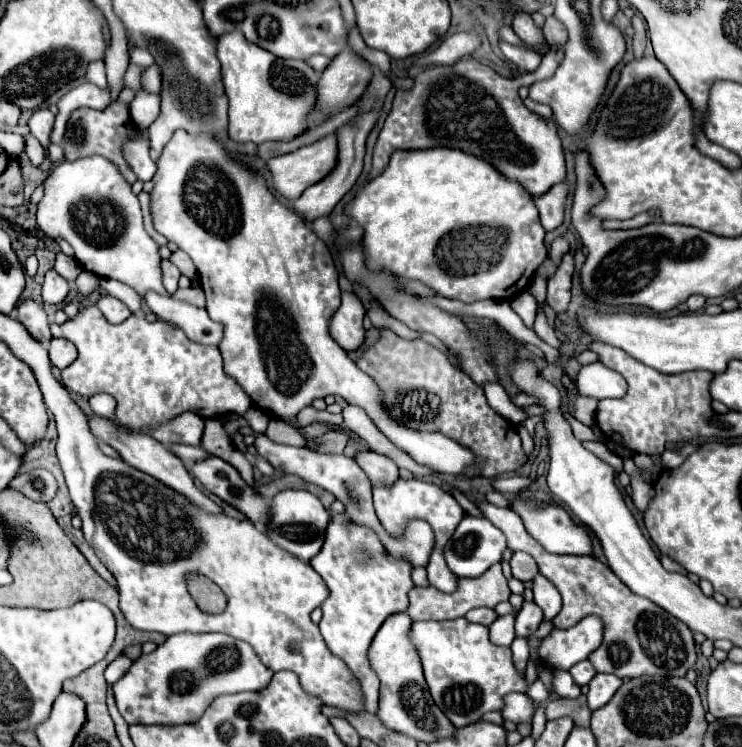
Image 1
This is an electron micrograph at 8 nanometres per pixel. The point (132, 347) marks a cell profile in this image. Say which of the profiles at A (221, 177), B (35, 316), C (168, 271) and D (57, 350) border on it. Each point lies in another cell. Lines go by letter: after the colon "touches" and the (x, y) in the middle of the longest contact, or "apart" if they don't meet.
A: touches (233, 377)
B: touches (50, 330)
C: apart
D: touches (73, 344)

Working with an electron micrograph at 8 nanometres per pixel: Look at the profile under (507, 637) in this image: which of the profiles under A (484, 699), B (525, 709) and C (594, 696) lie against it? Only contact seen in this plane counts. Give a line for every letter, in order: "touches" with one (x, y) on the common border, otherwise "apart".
A: touches (495, 643)
B: apart
C: apart

